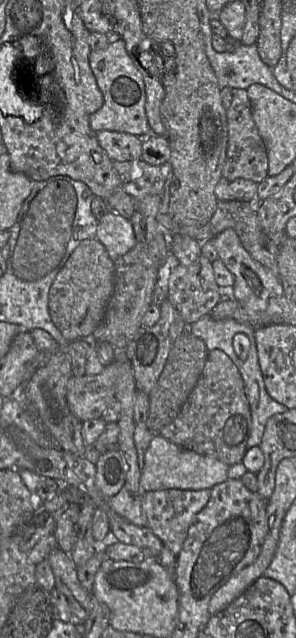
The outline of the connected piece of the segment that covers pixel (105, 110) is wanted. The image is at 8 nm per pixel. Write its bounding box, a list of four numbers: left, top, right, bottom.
[89,35,152,139]

